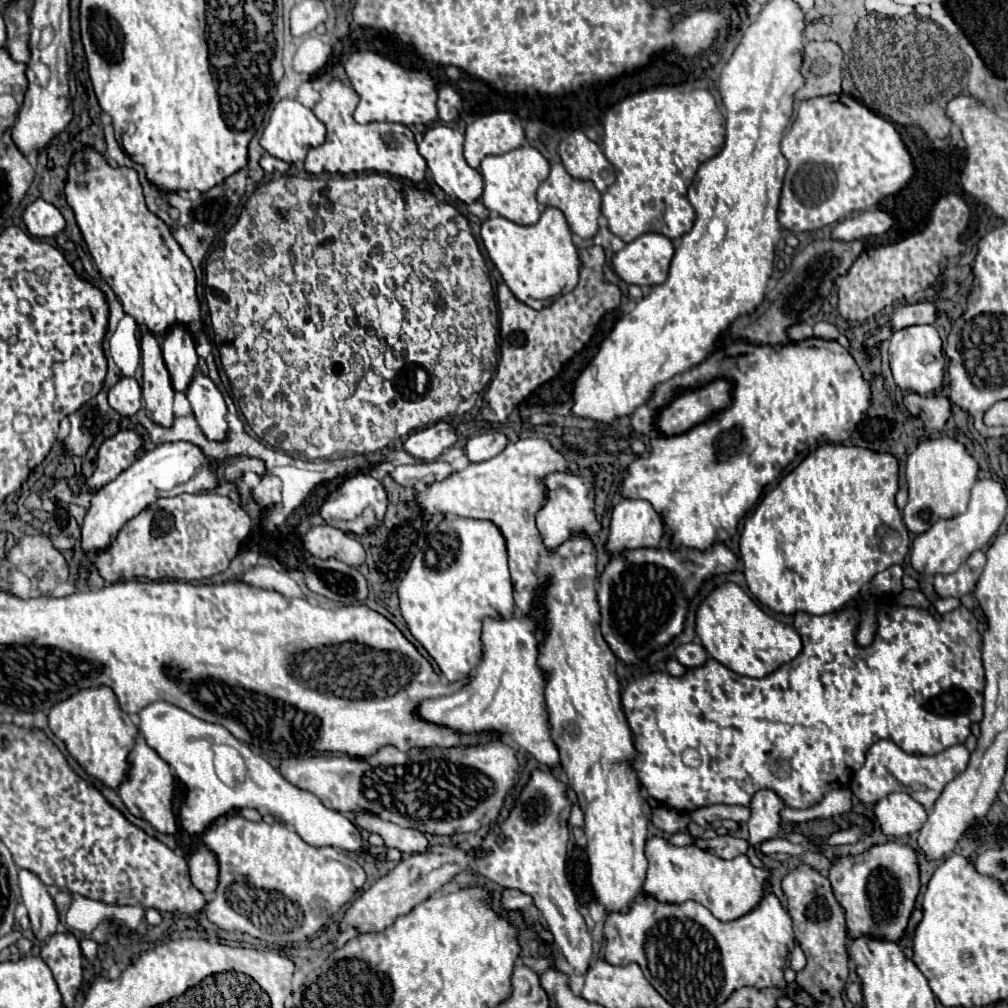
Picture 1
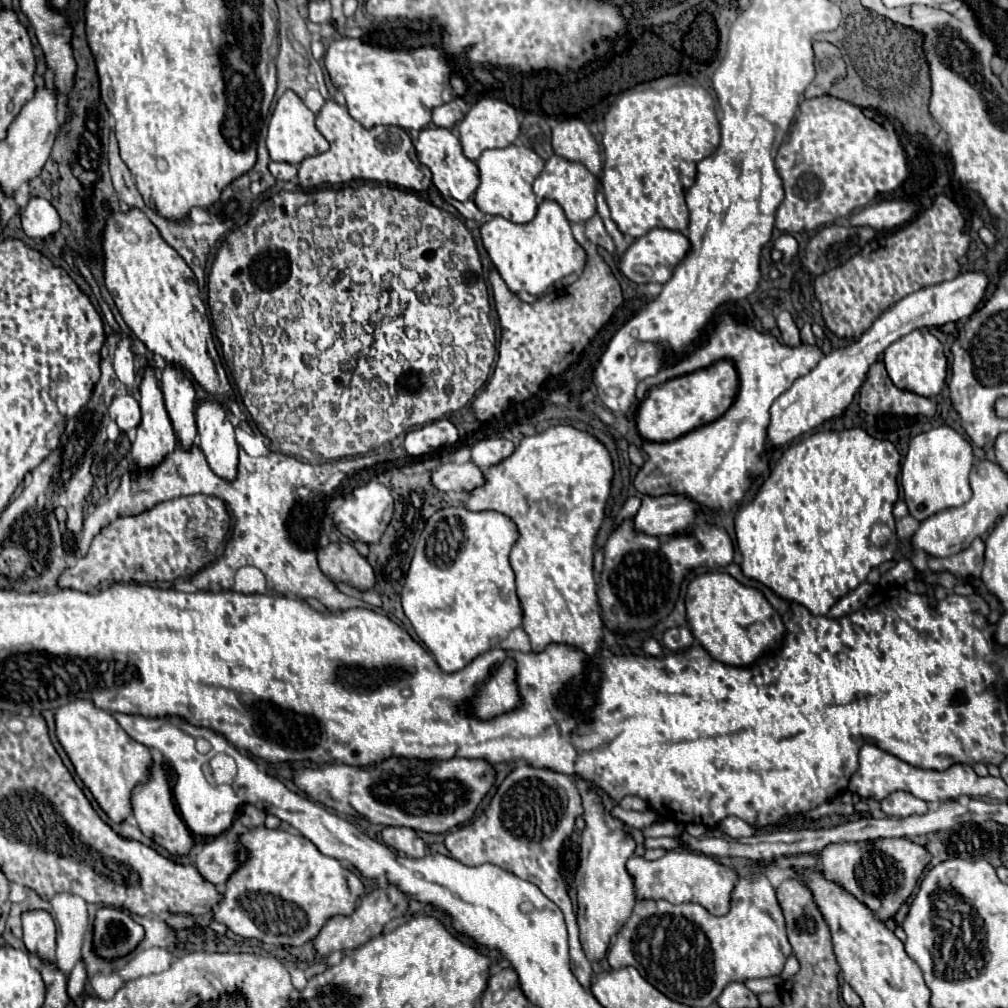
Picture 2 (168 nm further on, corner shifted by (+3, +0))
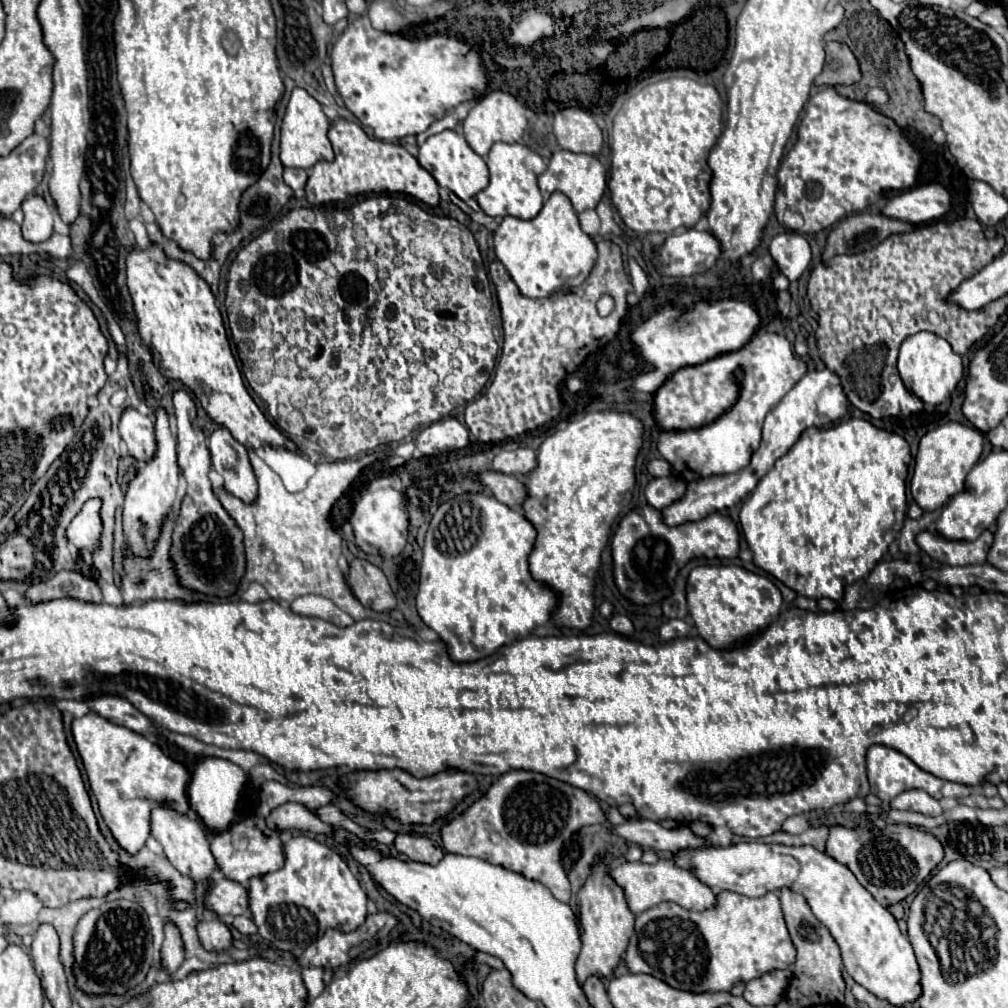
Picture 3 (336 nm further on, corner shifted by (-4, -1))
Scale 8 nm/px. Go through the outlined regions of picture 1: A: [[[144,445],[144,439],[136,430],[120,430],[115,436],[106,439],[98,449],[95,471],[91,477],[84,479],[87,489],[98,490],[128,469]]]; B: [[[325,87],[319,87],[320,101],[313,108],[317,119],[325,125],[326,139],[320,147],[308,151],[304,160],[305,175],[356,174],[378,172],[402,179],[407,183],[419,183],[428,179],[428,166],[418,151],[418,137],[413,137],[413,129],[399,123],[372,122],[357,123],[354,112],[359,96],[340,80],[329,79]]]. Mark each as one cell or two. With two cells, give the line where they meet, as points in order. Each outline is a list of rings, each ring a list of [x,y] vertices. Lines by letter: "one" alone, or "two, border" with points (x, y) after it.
A: one
B: one

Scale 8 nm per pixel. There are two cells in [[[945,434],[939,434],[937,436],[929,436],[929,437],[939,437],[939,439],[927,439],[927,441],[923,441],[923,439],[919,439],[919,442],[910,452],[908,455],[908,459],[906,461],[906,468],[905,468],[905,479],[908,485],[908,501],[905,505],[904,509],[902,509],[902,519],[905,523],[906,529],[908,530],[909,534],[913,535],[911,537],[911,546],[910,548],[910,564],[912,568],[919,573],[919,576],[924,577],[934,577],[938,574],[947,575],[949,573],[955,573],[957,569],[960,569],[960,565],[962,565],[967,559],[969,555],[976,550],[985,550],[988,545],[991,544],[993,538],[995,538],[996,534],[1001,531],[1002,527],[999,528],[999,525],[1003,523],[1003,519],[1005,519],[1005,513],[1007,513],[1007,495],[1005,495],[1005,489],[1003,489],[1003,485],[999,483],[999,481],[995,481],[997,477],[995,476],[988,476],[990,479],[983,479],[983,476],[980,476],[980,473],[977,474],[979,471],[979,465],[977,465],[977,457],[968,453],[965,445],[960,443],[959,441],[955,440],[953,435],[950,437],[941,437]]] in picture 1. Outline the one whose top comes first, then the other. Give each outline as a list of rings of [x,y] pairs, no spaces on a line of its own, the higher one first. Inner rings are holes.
[[[939,434],[937,436],[929,436],[929,437],[939,437],[939,439],[927,439],[927,441],[923,441],[923,439],[919,439],[919,442],[916,446],[916,448],[914,448],[914,450],[912,450],[912,452],[910,452],[910,455],[908,455],[908,459],[906,461],[906,468],[905,468],[905,479],[906,483],[908,485],[908,501],[907,504],[905,505],[904,509],[902,509],[902,519],[903,522],[905,523],[906,529],[908,530],[909,534],[911,535],[916,535],[919,533],[923,533],[926,531],[926,529],[929,529],[929,527],[931,527],[931,525],[934,525],[936,521],[939,521],[941,519],[947,519],[950,517],[955,517],[955,515],[960,515],[961,513],[964,513],[964,511],[966,511],[968,504],[969,504],[969,500],[970,500],[970,495],[972,493],[972,488],[973,485],[975,485],[976,481],[978,480],[980,473],[977,474],[977,471],[979,471],[979,465],[977,465],[977,461],[975,460],[979,460],[977,459],[977,457],[971,455],[968,453],[965,445],[963,445],[963,443],[960,443],[959,441],[955,440],[955,437],[953,437],[953,435],[950,435],[950,437],[941,437],[944,436],[945,434]]]
[[[979,476],[973,485],[969,504],[964,513],[936,521],[925,532],[911,537],[910,564],[919,576],[930,578],[938,574],[955,573],[973,551],[985,550],[1001,531],[1002,527],[999,528],[999,525],[1003,523],[1007,513],[1007,495],[1003,485],[995,481],[997,477],[988,477],[990,479]]]

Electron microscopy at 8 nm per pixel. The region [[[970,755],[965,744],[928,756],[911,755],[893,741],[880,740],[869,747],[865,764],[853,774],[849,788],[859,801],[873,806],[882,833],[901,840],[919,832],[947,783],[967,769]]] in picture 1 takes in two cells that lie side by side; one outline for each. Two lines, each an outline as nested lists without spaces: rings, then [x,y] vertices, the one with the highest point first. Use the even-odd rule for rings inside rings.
[[[890,740],[873,743],[866,754],[865,764],[858,769],[850,782],[853,795],[865,805],[873,806],[895,792],[911,795],[931,812],[947,783],[964,773],[970,761],[970,751],[965,744],[953,745],[938,755],[911,755]]]
[[[903,792],[891,793],[875,803],[873,808],[882,833],[897,840],[918,833],[928,817],[925,807]]]

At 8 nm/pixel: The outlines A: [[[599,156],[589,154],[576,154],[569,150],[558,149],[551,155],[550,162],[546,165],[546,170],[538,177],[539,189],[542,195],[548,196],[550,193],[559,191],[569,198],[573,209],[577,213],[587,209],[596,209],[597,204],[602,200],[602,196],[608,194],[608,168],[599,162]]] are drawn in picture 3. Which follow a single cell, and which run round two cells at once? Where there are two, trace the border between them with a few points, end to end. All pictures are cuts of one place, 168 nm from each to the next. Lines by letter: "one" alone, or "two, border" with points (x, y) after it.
A: one

